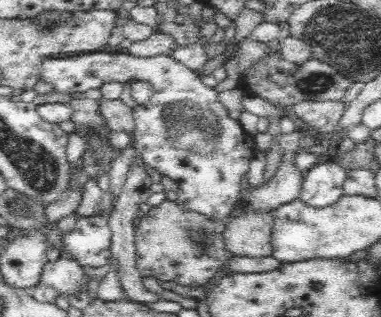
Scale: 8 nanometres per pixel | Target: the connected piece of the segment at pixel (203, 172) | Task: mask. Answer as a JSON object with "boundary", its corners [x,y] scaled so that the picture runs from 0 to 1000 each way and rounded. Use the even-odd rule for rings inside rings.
{"boundary":[[[265,161],[184,183],[160,177],[152,186],[126,183],[113,196],[108,246],[136,256],[150,287],[178,297],[262,278],[281,259],[344,265],[378,256],[396,265],[404,297],[378,328],[360,328],[360,338],[349,341],[354,416],[346,426],[346,461],[370,486],[373,511],[425,558],[436,555],[467,580],[467,653],[546,678],[556,691],[598,691],[601,669],[627,631],[630,612],[646,612],[659,596],[651,574],[651,524],[656,505],[672,492],[669,435],[638,410],[630,385],[604,369],[593,331],[572,306],[575,293],[535,268],[509,224],[457,183],[423,174],[362,186],[336,170],[278,170]]]}

